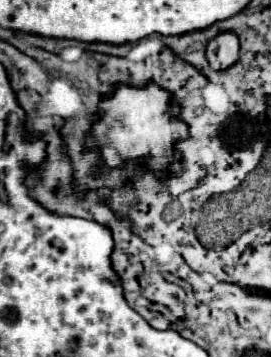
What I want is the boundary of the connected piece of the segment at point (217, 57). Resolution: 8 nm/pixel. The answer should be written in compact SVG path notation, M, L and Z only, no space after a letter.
M221 31L207 43L207 59L213 69L227 69L239 59L239 39L233 31Z

